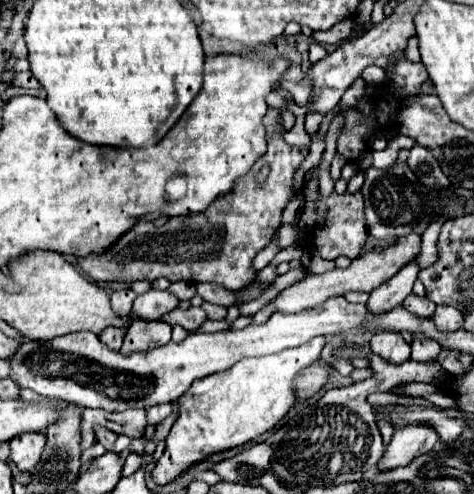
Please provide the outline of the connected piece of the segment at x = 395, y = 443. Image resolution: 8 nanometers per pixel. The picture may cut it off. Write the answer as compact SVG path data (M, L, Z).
M411 424L395 430L391 444L385 450L385 456L377 464L381 472L393 470L399 466L409 466L417 456L429 454L437 444L439 436L433 428L425 424Z

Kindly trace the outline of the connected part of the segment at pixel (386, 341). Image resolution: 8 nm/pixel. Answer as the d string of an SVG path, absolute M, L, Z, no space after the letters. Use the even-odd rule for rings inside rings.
M379 332L371 338L371 350L389 362L405 362L411 356L409 342L399 332Z

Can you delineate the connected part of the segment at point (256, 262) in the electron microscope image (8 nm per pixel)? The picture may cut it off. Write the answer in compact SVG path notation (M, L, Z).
M273 238L271 244L269 244L267 248L263 248L263 250L253 258L253 268L255 268L255 270L265 268L265 266L269 264L269 260L271 260L277 252L279 252L279 248L277 248L277 238Z

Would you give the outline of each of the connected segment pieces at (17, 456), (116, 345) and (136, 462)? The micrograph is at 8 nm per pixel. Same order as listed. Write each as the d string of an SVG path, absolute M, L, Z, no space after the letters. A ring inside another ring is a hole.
M27 432L11 440L11 460L21 472L31 472L45 448L45 436L39 432Z
M107 328L107 330L103 332L103 336L99 336L99 340L105 342L109 348L119 350L121 344L123 344L123 334L125 334L125 332L123 332L121 328Z
M130 453L126 458L126 461L122 470L122 476L126 477L133 474L142 466L142 463L143 463L143 456L135 453Z

